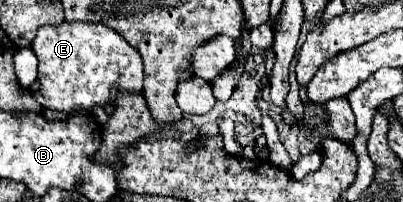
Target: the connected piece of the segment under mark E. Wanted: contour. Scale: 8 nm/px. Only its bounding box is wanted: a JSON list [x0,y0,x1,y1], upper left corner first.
[32,22,142,114]

